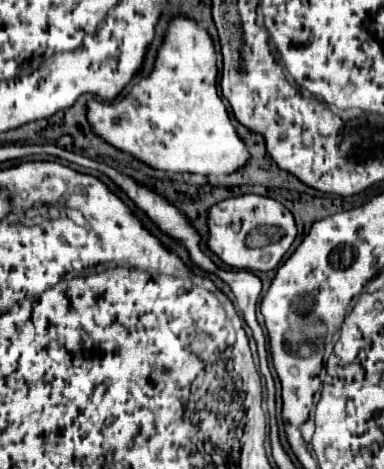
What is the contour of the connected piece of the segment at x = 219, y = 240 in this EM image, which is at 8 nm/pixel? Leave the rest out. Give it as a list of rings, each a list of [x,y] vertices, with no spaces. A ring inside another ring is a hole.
[[[244,194],[223,200],[209,210],[209,248],[231,268],[269,272],[275,270],[297,238],[291,212],[277,200]]]

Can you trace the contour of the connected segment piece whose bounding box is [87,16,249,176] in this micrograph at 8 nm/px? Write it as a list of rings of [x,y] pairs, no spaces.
[[[183,16],[175,18],[165,34],[165,42],[159,48],[155,70],[131,86],[129,94],[117,102],[89,102],[87,116],[93,130],[119,150],[125,150],[139,160],[159,170],[195,172],[195,174],[229,174],[239,170],[249,160],[247,146],[237,138],[235,128],[229,122],[227,108],[217,92],[217,58],[213,42],[207,30],[201,30],[193,20]]]

